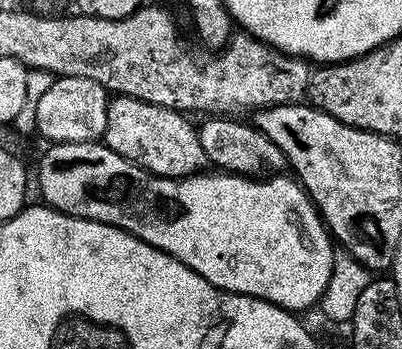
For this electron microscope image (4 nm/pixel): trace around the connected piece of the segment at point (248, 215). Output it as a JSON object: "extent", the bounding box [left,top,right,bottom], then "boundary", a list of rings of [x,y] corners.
{"extent":[35,141,334,311],"boundary":[[[59,141],[48,146],[49,150],[41,157],[41,162],[37,165],[37,177],[35,173],[35,189],[41,192],[40,200],[44,202],[46,206],[50,209],[57,209],[61,213],[66,213],[72,217],[82,217],[88,221],[98,221],[99,223],[107,223],[108,225],[114,225],[119,227],[123,231],[127,231],[131,235],[135,235],[139,239],[143,239],[151,247],[156,249],[161,249],[167,255],[171,255],[175,259],[179,259],[187,267],[191,267],[191,271],[198,273],[203,279],[207,279],[207,283],[211,283],[216,289],[222,289],[228,293],[242,293],[248,297],[257,297],[260,301],[269,301],[273,305],[280,305],[281,308],[287,309],[290,311],[298,311],[297,309],[309,309],[318,304],[322,295],[324,295],[324,289],[328,286],[328,279],[330,269],[333,265],[334,254],[329,253],[329,245],[331,246],[331,234],[328,229],[325,227],[325,222],[321,219],[321,214],[317,212],[316,205],[313,204],[309,199],[309,194],[301,188],[300,184],[292,176],[289,175],[270,175],[264,179],[254,179],[252,177],[241,177],[238,173],[227,173],[224,171],[202,171],[200,173],[194,173],[191,177],[156,177],[153,173],[148,173],[147,170],[141,169],[135,163],[131,163],[127,159],[123,159],[123,155],[119,155],[115,151],[111,151],[109,146],[104,143],[98,143],[97,141]]]}

